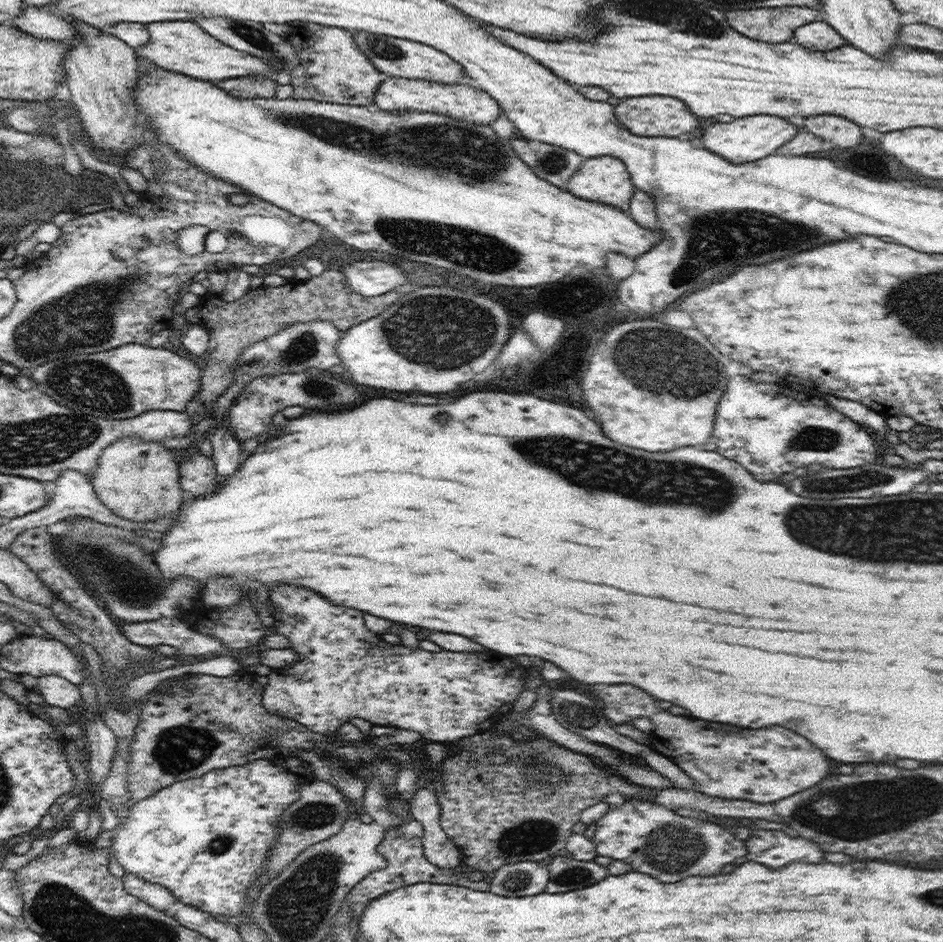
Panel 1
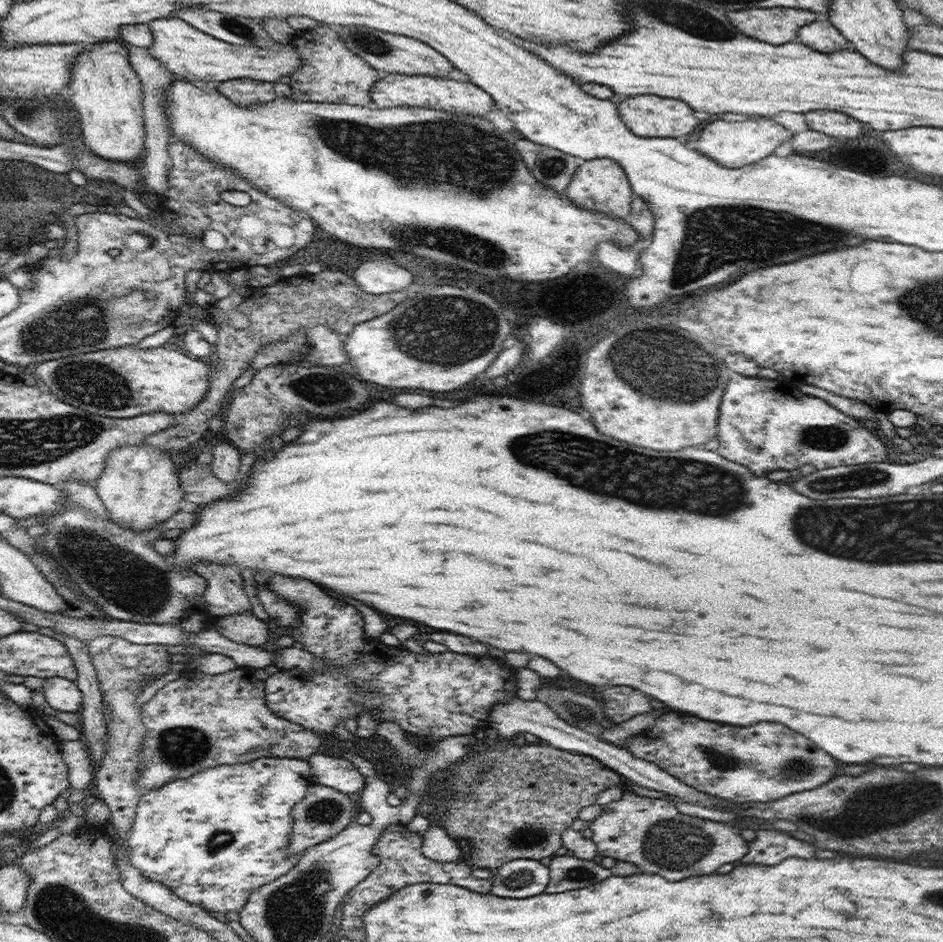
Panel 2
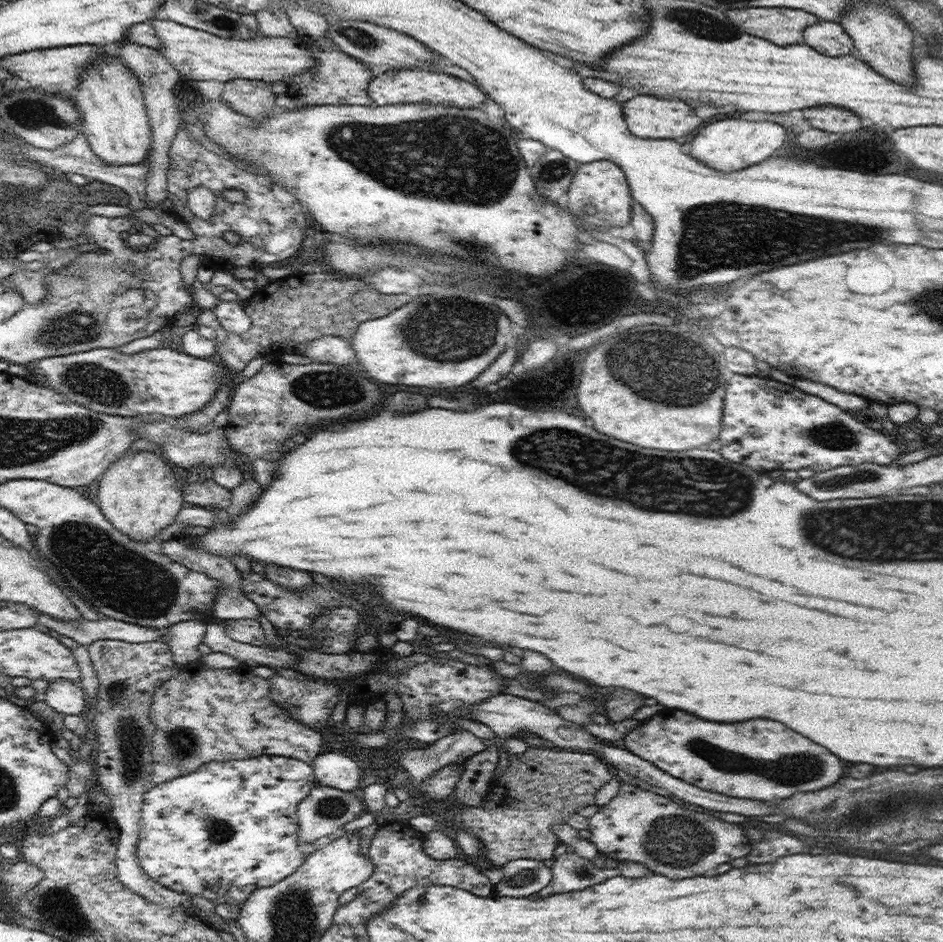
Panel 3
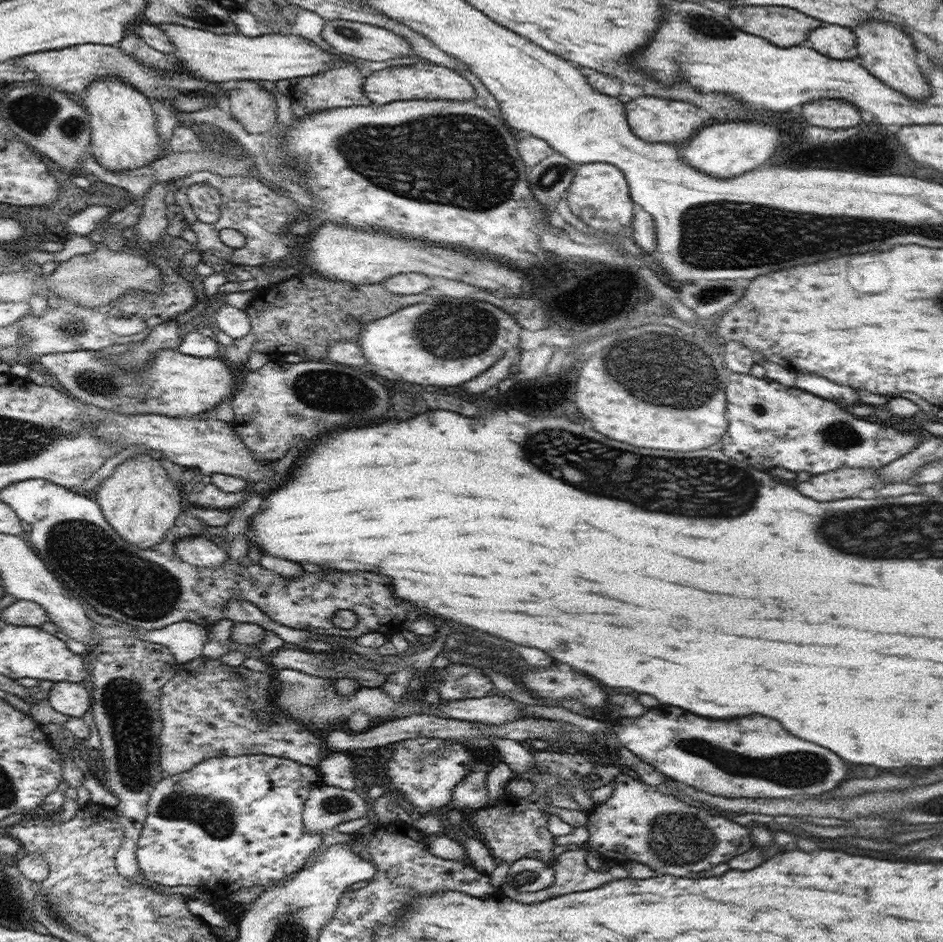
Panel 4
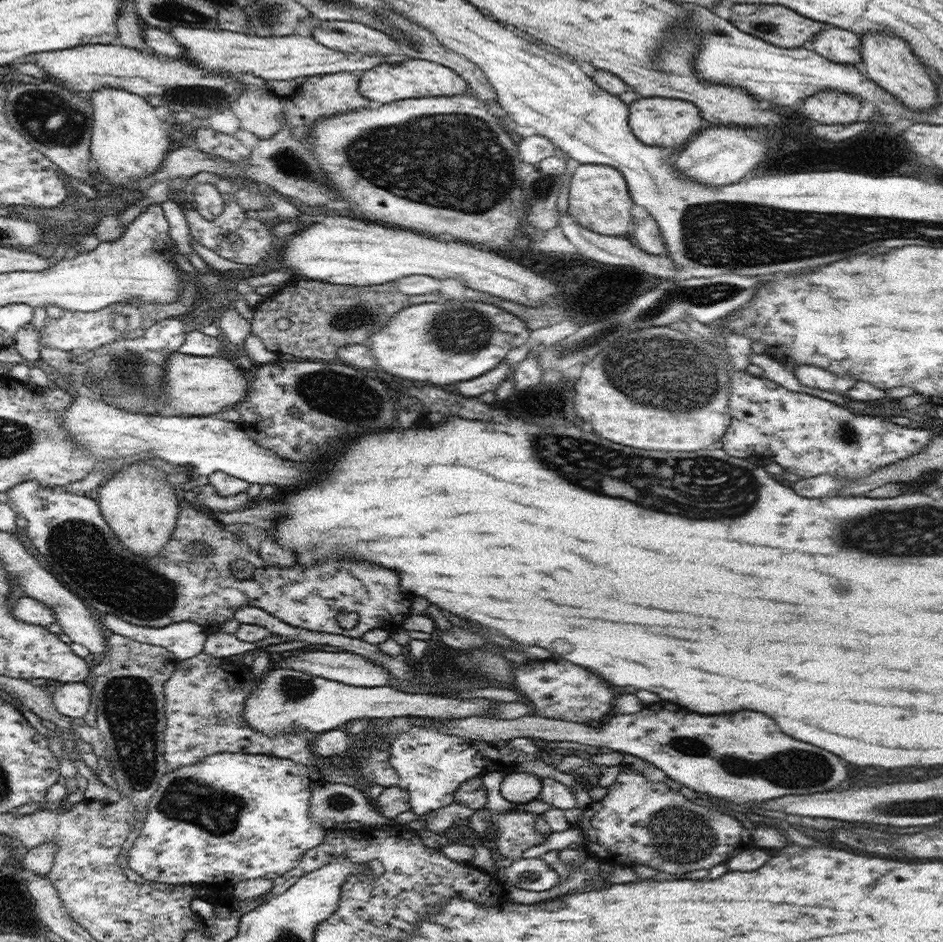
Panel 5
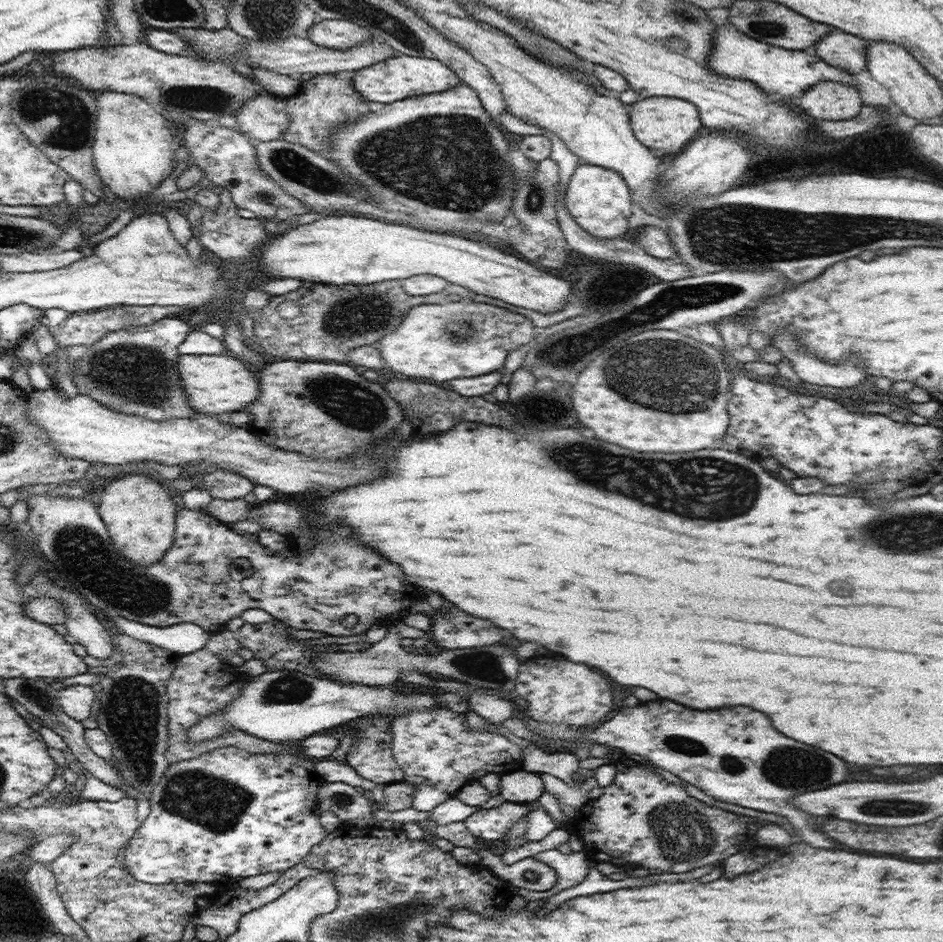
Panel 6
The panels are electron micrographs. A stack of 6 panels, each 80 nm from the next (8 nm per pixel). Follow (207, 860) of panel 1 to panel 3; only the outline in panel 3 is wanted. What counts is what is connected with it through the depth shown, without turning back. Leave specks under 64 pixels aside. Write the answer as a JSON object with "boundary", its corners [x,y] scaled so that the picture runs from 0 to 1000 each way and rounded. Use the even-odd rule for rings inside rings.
{"boundary":[[[278,801],[271,805],[261,805],[255,807],[227,807],[215,811],[204,822],[190,823],[178,830],[172,830],[163,833],[155,840],[151,852],[150,867],[147,870],[147,885],[144,897],[144,907],[153,926],[162,932],[166,937],[173,938],[182,945],[200,950],[218,952],[227,959],[247,960],[256,959],[265,951],[269,943],[280,943],[297,936],[300,932],[312,928],[312,925],[324,913],[328,907],[339,897],[339,894],[320,894],[316,886],[316,865],[315,858],[318,851],[322,849],[329,839],[337,832],[332,812],[320,809],[315,805],[308,804],[288,804],[287,801]]]}

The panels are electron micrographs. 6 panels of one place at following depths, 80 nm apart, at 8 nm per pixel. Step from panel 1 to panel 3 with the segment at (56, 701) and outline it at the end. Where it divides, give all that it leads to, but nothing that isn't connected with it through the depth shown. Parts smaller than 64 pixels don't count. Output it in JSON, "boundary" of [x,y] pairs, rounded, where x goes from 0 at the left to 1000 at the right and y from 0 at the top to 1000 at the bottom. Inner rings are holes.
{"boundary":[[[72,721],[53,723],[47,743],[57,755],[68,759],[89,759],[93,753],[91,736],[86,727]]]}

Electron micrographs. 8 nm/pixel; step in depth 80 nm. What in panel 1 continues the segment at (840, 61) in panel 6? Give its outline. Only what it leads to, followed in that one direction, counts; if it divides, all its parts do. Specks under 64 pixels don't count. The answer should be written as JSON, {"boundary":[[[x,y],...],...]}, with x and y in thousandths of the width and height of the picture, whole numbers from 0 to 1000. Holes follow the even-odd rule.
{"boundary":[[[859,23],[842,34],[842,40],[859,53],[884,53],[895,47],[884,30],[878,23]]]}

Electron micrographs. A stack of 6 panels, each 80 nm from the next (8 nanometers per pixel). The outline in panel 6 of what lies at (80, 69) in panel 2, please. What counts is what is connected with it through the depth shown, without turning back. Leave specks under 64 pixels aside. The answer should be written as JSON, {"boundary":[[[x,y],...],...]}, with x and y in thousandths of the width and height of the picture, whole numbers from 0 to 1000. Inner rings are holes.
{"boundary":[[[110,97],[105,101],[101,100],[101,104],[104,125],[101,132],[98,165],[107,193],[116,197],[117,202],[129,211],[144,210],[148,206],[151,208],[161,206],[161,203],[168,200],[168,196],[185,180],[186,176],[189,156],[187,151],[191,144],[185,139],[179,124],[174,120],[165,119],[151,103],[137,99]]]}

